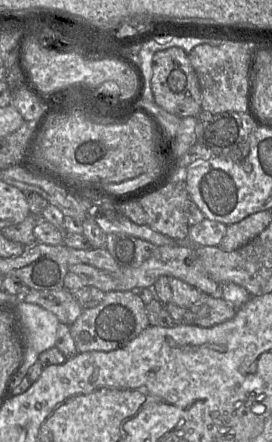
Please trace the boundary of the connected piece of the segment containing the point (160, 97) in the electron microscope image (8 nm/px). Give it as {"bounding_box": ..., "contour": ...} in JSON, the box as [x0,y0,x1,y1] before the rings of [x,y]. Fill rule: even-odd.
{"bounding_box":[151,47,202,118],"contour":[[[170,47],[153,55],[151,89],[154,102],[175,116],[181,118],[196,117],[202,111],[198,77],[191,65],[189,55],[180,47]]]}

